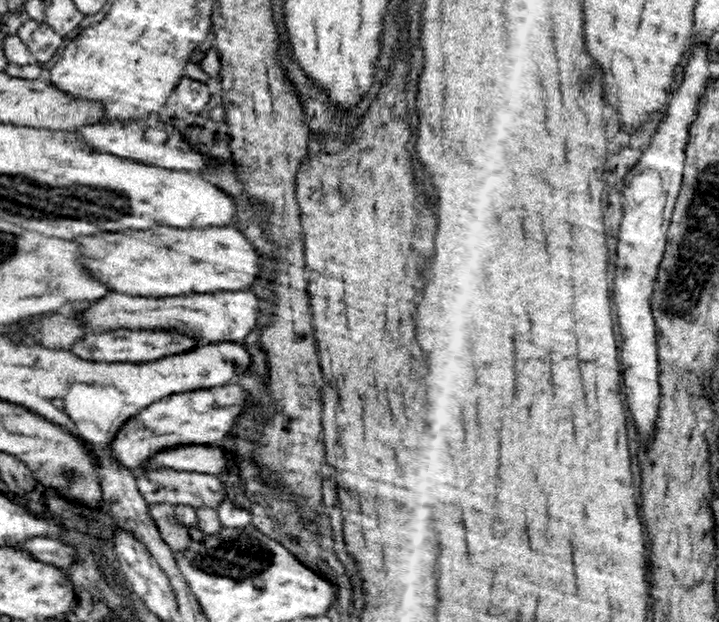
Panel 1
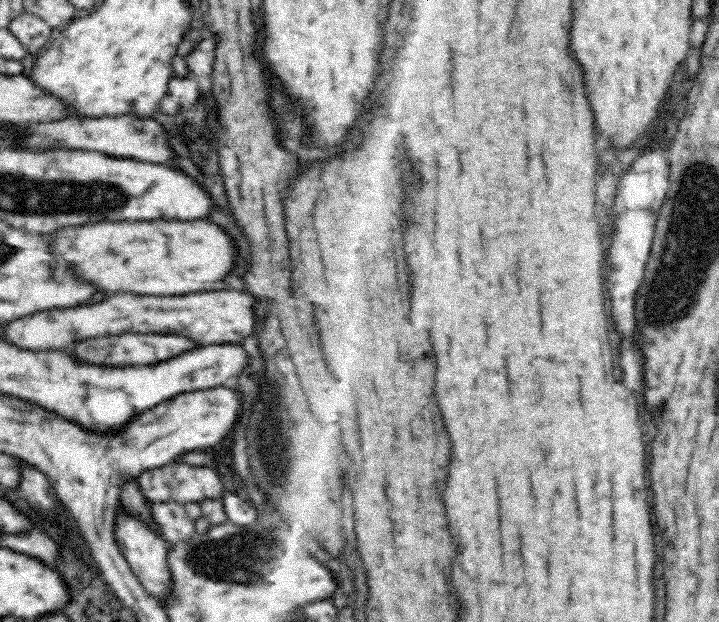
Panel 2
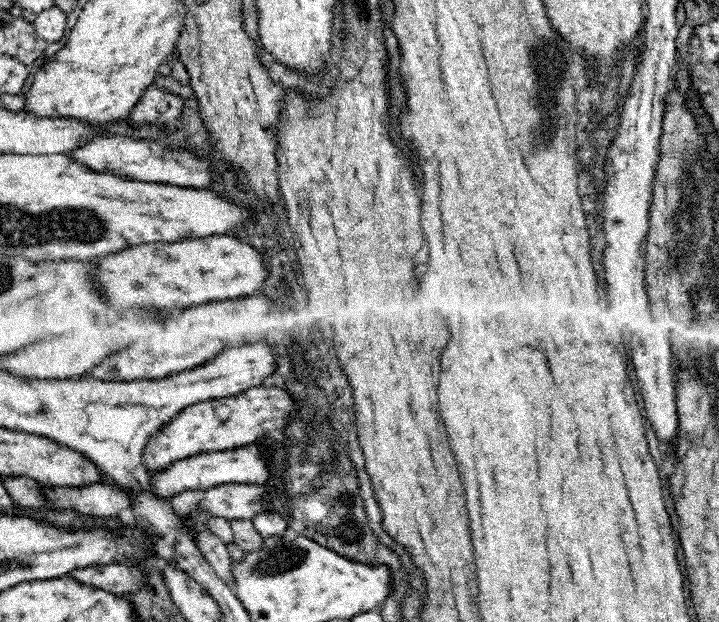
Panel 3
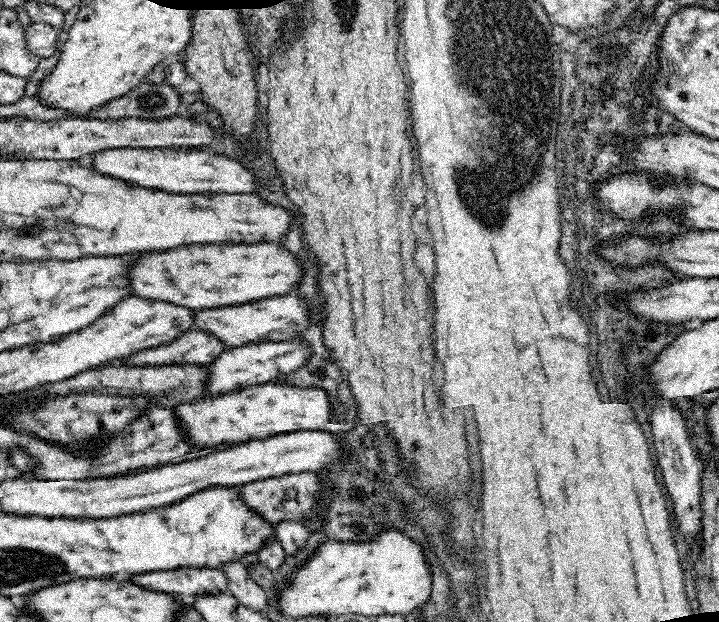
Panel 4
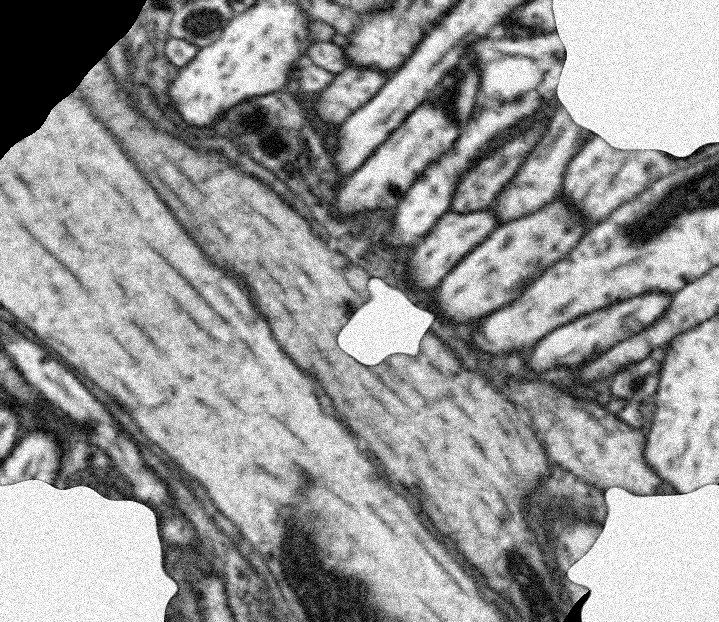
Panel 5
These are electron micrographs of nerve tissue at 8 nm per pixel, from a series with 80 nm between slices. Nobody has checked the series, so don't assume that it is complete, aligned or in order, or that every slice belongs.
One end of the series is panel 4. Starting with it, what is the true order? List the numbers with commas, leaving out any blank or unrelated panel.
4, 5, 3, 1, 2

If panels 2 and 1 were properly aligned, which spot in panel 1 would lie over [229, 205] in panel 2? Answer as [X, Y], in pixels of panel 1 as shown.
[239, 209]

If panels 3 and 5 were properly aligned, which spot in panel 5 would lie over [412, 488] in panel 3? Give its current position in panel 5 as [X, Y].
[224, 188]

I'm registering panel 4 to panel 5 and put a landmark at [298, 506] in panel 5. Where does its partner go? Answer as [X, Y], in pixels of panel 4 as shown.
[503, 182]

